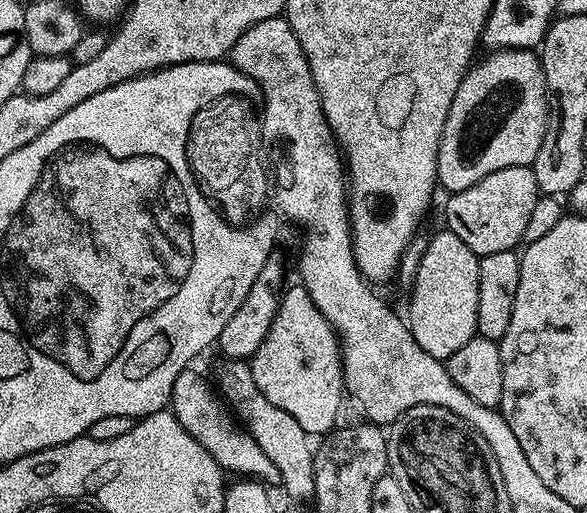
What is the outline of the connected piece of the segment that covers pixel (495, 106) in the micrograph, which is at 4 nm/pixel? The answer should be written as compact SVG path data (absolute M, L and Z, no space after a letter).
M493 50L485 53L485 55L484 59L481 57L475 64L469 66L468 73L465 74L464 79L458 84L458 92L450 104L450 112L446 116L446 124L440 137L438 160L436 161L436 180L443 189L445 186L445 191L448 194L457 194L474 184L478 184L478 180L490 176L490 172L498 172L498 168L531 166L532 161L538 156L538 148L542 148L542 140L548 127L548 89L546 88L544 69L542 68L539 57L532 50Z

